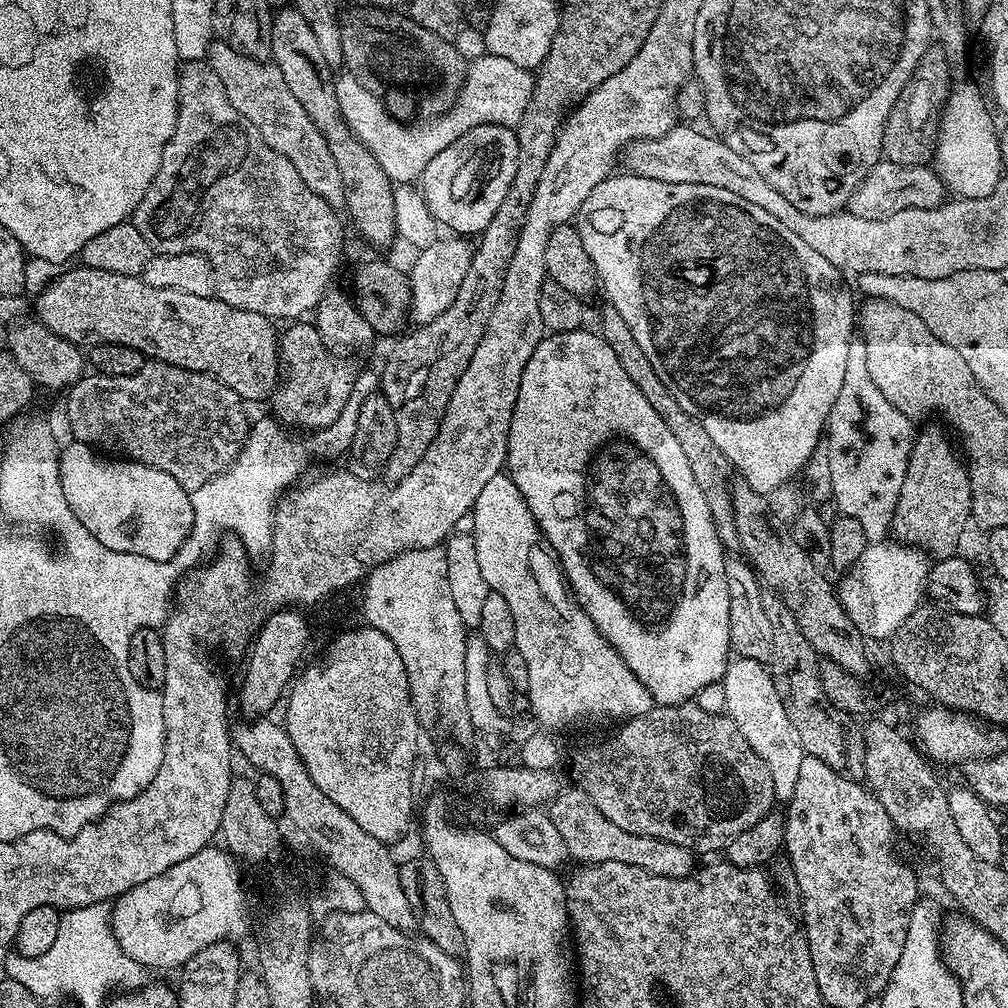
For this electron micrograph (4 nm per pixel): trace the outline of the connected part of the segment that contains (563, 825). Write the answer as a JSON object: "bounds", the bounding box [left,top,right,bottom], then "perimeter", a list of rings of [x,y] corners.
{"bounds":[550,790,694,880],"perimeter":[[[582,790],[576,792],[561,791],[550,804],[550,815],[554,826],[558,826],[558,834],[562,834],[562,842],[566,842],[568,855],[573,861],[585,864],[601,864],[602,862],[626,862],[630,866],[638,866],[647,872],[653,872],[666,878],[681,880],[694,871],[694,853],[691,848],[678,846],[674,842],[666,842],[662,838],[650,838],[630,834],[622,830],[622,826],[614,826],[598,806]]]}

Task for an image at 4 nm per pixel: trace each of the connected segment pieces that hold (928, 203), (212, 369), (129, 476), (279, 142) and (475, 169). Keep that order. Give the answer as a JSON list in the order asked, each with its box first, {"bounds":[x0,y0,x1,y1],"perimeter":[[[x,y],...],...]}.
[{"bounds":[847,159,946,218],"perimeter":[[[881,159],[866,174],[864,181],[857,186],[848,200],[847,211],[853,212],[858,218],[886,218],[890,214],[898,214],[898,210],[926,210],[936,208],[945,203],[946,189],[939,174],[931,167],[898,166],[889,160]]]},{"bounds":[34,265,282,402],"perimeter":[[[84,265],[75,267],[72,270],[65,269],[61,271],[58,278],[52,280],[41,292],[35,295],[34,300],[36,302],[34,308],[37,314],[37,321],[51,330],[52,333],[66,338],[67,341],[79,348],[91,348],[96,344],[105,344],[106,342],[114,342],[122,346],[134,346],[134,350],[141,352],[148,360],[161,360],[167,364],[176,364],[178,367],[185,368],[186,370],[208,373],[214,379],[221,380],[223,384],[230,386],[230,390],[234,390],[240,395],[240,399],[245,402],[251,402],[251,400],[267,401],[272,393],[276,391],[278,381],[282,376],[282,361],[278,355],[278,332],[272,329],[274,324],[269,317],[257,312],[251,312],[250,310],[238,310],[234,306],[230,306],[226,302],[222,302],[212,296],[198,298],[198,294],[186,294],[182,290],[161,290],[158,286],[150,286],[140,276],[114,274],[110,270],[94,270],[93,267],[86,267]]]},{"bounds":[60,442,192,559],"perimeter":[[[68,442],[60,448],[60,481],[74,518],[115,552],[170,559],[192,530],[192,497],[166,470],[154,470],[137,460],[109,458],[89,444]]]},{"bounds":[206,42,344,205],"perimeter":[[[228,42],[213,43],[206,60],[212,65],[214,74],[218,74],[222,86],[226,86],[226,94],[230,102],[234,102],[234,110],[253,124],[274,151],[294,162],[294,170],[302,174],[302,182],[306,182],[306,186],[310,186],[310,190],[314,190],[314,194],[321,196],[326,203],[343,205],[344,186],[338,162],[334,154],[330,154],[326,138],[318,126],[314,126],[310,114],[306,114],[302,102],[290,94],[290,86],[286,86],[286,78],[282,78],[275,63],[255,60]]]},{"bounds":[422,124,519,238],"perimeter":[[[483,124],[446,146],[438,158],[430,158],[430,166],[426,166],[422,177],[422,191],[437,225],[445,224],[464,238],[479,237],[490,226],[494,210],[498,210],[502,198],[506,198],[506,190],[510,190],[510,182],[514,182],[519,149],[515,127]]]}]

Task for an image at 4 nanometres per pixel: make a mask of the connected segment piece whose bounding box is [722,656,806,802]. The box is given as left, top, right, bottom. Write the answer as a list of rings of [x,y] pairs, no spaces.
[[[736,656],[729,659],[728,669],[722,681],[724,687],[724,704],[727,715],[742,730],[742,738],[750,742],[750,746],[766,762],[766,770],[770,770],[770,778],[774,782],[776,800],[787,802],[794,794],[794,785],[798,783],[798,770],[802,767],[802,758],[806,755],[802,746],[802,738],[798,738],[798,730],[794,730],[794,722],[786,718],[786,706],[782,706],[782,698],[774,686],[774,678],[766,667],[765,661]]]

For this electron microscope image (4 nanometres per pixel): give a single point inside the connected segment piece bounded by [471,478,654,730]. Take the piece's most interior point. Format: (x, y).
(576, 677)

